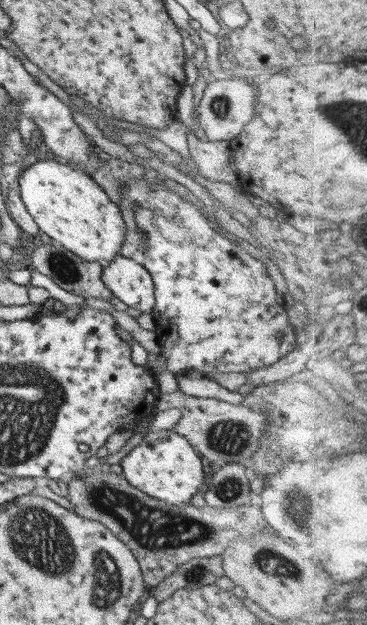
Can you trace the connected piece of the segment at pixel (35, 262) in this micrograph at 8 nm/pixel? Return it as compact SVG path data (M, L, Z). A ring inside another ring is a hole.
M51 240L51 244L27 245L25 255L23 258L27 263L33 265L35 271L46 275L56 283L61 289L73 293L73 295L80 295L84 297L98 297L99 299L109 299L112 293L104 286L101 281L102 265L98 262L85 262L77 255L66 251L56 241Z

